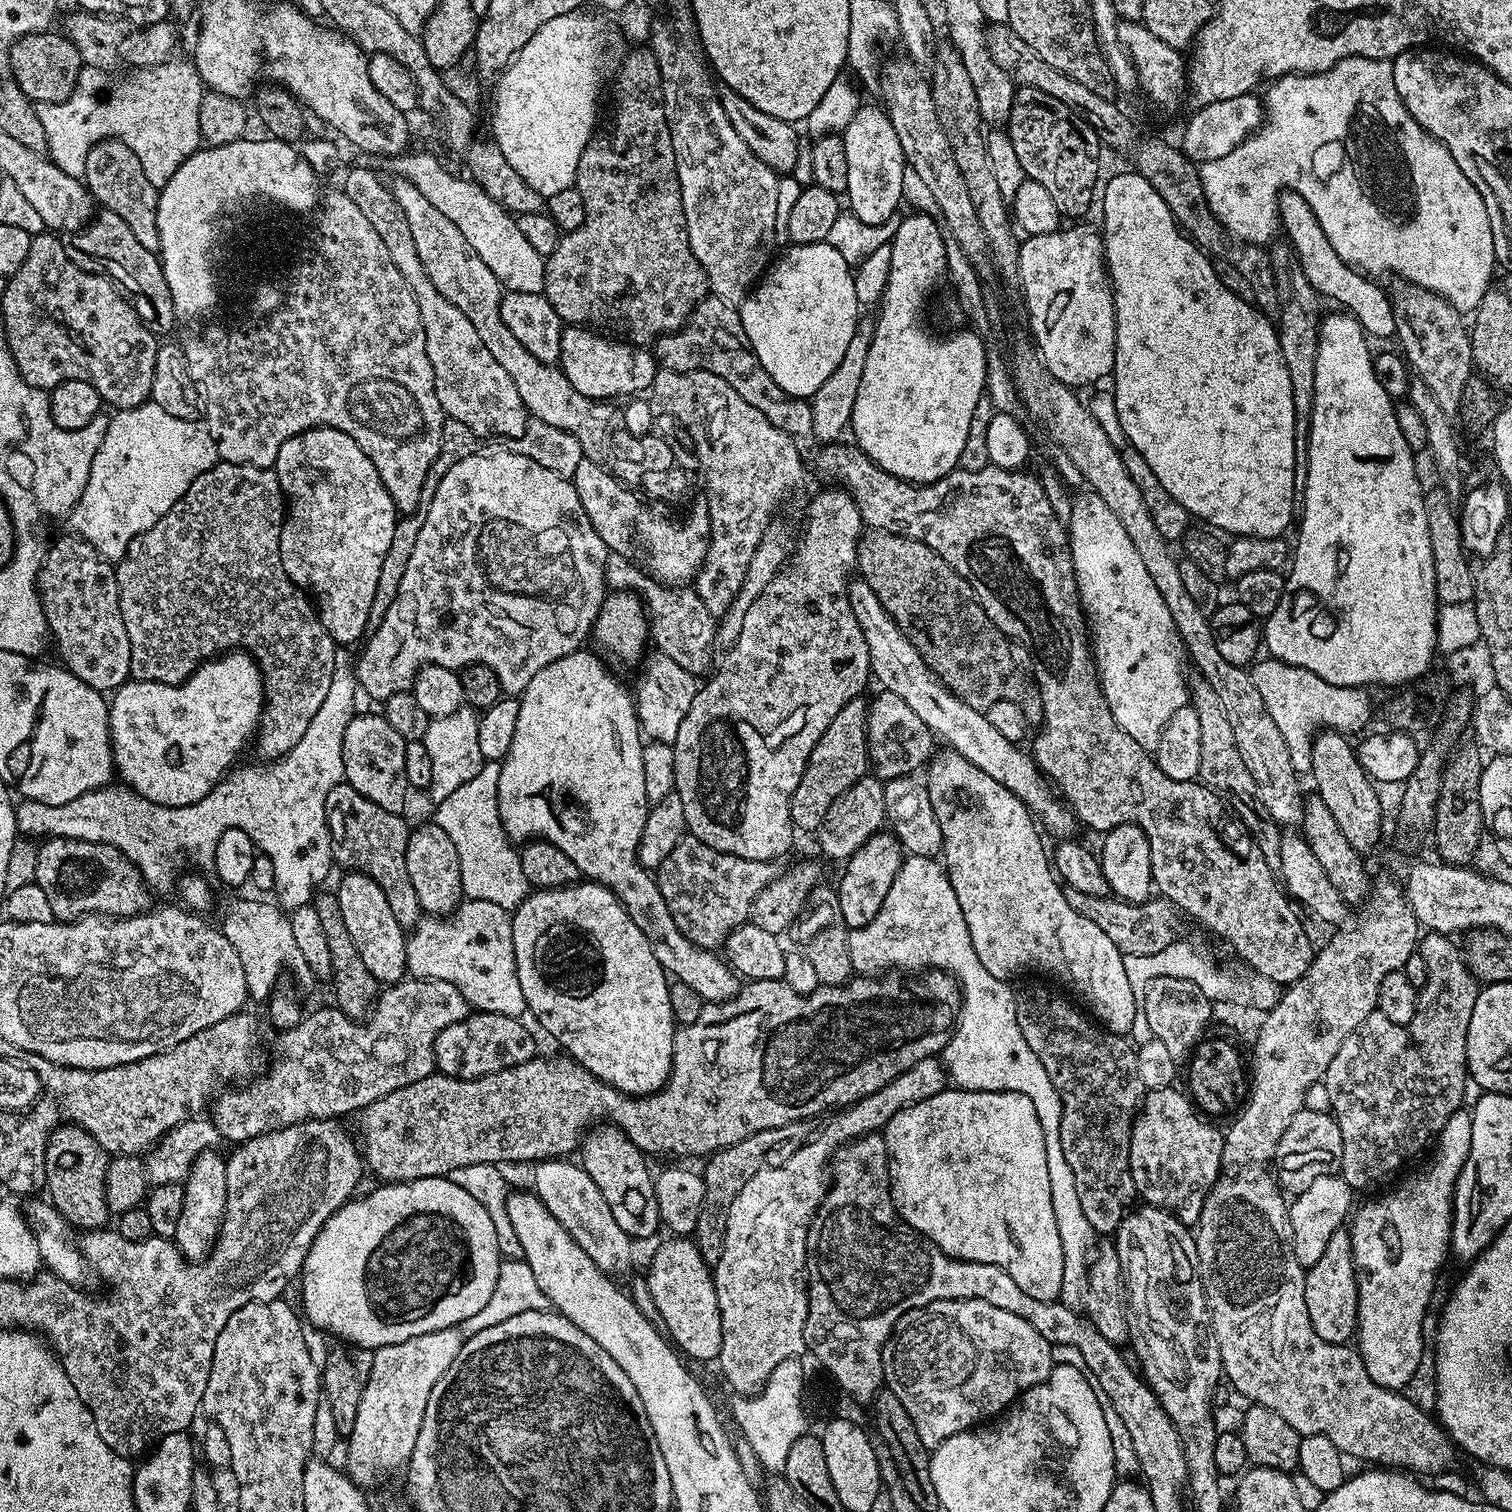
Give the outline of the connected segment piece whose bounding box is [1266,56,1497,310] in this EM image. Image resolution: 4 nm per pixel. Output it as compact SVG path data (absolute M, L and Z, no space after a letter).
M1347 56L1344 60L1339 60L1333 68L1328 68L1324 72L1314 72L1311 74L1296 74L1288 78L1280 78L1266 96L1266 108L1272 111L1272 116L1276 121L1272 124L1270 135L1272 143L1282 150L1288 148L1305 148L1308 151L1308 164L1312 167L1312 176L1304 176L1298 183L1298 189L1313 208L1322 230L1325 231L1326 238L1330 240L1334 250L1351 266L1362 266L1360 264L1373 264L1376 268L1393 268L1396 272L1404 272L1411 281L1421 283L1447 297L1461 310L1475 310L1480 307L1482 298L1489 295L1488 283L1492 280L1492 268L1497 267L1496 255L1494 254L1494 234L1484 194L1466 178L1454 160L1450 150L1443 141L1436 139L1431 132L1427 131L1415 117L1405 115L1404 120L1397 124L1392 124L1384 132L1384 112L1401 111L1401 93L1396 85L1396 74L1394 64L1388 58L1373 58L1371 56Z

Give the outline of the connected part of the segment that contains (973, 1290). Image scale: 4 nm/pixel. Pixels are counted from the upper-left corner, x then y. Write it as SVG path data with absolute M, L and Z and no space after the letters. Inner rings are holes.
M936 1254L932 1260L932 1272L936 1275L935 1299L963 1300L967 1297L970 1300L985 1300L990 1302L990 1306L1010 1310L1010 1314L1018 1314L1018 1318L1026 1318L1026 1322L1030 1322L1034 1330L1038 1330L1038 1334L1042 1334L1042 1338L1049 1342L1056 1342L1059 1336L1064 1340L1072 1340L1073 1346L1088 1359L1089 1366L1104 1375L1102 1390L1111 1399L1118 1418L1126 1428L1132 1428L1132 1432L1136 1432L1136 1424L1140 1424L1140 1416L1144 1416L1144 1412L1152 1412L1152 1408L1160 1405L1151 1388L1138 1375L1137 1369L1133 1365L1132 1369L1124 1361L1123 1354L1116 1349L1119 1347L1113 1341L1102 1338L1102 1334L1098 1334L1096 1327L1088 1323L1087 1319L1080 1317L1079 1320L1061 1302L1030 1298L1020 1289L1018 1282L1006 1274L1006 1270L993 1264L969 1264ZM964 1280L968 1280L968 1284Z

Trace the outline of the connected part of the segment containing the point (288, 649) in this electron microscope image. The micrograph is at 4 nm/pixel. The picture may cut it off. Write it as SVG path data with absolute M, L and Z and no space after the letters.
M218 462L210 470L206 470L195 482L190 486L190 490L186 490L186 494L183 498L172 507L166 515L163 516L160 521L154 526L150 526L150 530L146 530L142 534L138 534L130 542L130 546L126 550L126 554L115 565L116 569L116 581L118 582L118 594L120 595L120 609L122 610L122 622L126 626L126 634L130 638L130 673L136 680L164 680L167 677L168 664L172 664L180 655L183 654L187 648L192 648L196 644L196 636L205 636L208 640L213 640L216 644L232 644L228 646L239 646L243 651L249 653L253 660L256 661L260 674L262 677L262 724L264 722L264 756L268 762L276 762L281 758L287 757L295 747L296 743L306 734L306 728L310 726L310 720L314 718L314 714L318 714L318 706L322 706L322 698L326 698L326 690L330 690L330 678L334 674L334 666L336 665L336 657L338 655L338 645L336 641L330 638L328 631L322 626L319 615L314 607L313 601L309 599L305 593L301 592L299 586L292 581L286 574L286 570L282 570L282 558L280 557L280 529L284 527L286 519L286 497L283 492L280 491L280 483L276 480L275 471L266 468L255 468L249 464L226 464Z

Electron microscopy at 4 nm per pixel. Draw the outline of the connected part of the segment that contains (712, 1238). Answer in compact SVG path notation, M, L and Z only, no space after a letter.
M805 1121L789 1123L782 1127L758 1131L754 1135L727 1148L719 1149L715 1156L703 1169L702 1175L705 1186L705 1211L700 1216L699 1226L694 1233L696 1244L700 1248L704 1259L715 1262L720 1259L721 1246L724 1242L725 1218L727 1210L734 1198L750 1178L757 1173L762 1166L764 1156L782 1144L798 1144L808 1137L809 1125Z

